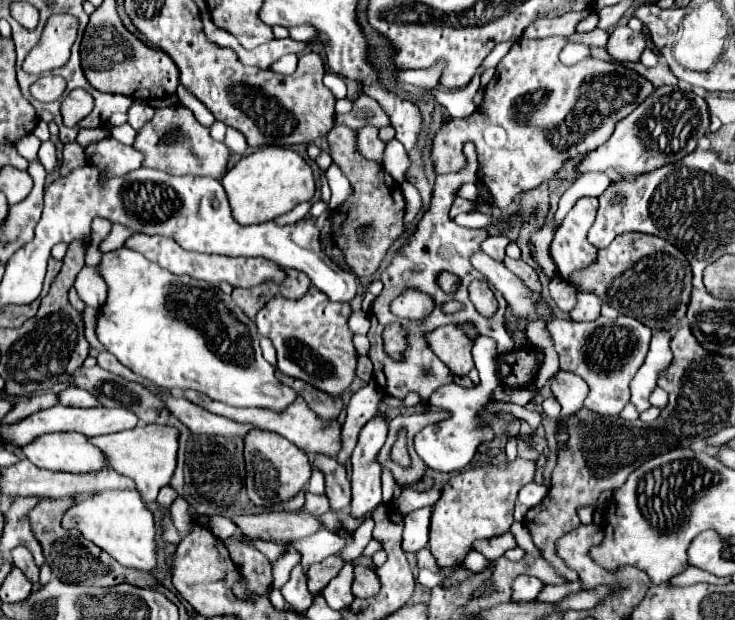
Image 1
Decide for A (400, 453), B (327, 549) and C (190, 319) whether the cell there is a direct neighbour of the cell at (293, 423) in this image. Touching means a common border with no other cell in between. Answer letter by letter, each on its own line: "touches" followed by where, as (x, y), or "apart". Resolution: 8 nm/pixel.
A: apart
B: apart
C: touches (236, 406)

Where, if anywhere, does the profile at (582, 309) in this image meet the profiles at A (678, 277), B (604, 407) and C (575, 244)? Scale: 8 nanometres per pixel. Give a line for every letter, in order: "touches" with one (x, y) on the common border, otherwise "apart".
A: touches (592, 293)
B: touches (586, 321)
C: apart

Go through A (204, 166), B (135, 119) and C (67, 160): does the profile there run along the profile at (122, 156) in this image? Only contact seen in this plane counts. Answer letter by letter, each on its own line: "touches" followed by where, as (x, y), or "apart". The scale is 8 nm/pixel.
A: touches (141, 152)
B: apart
C: touches (85, 155)

